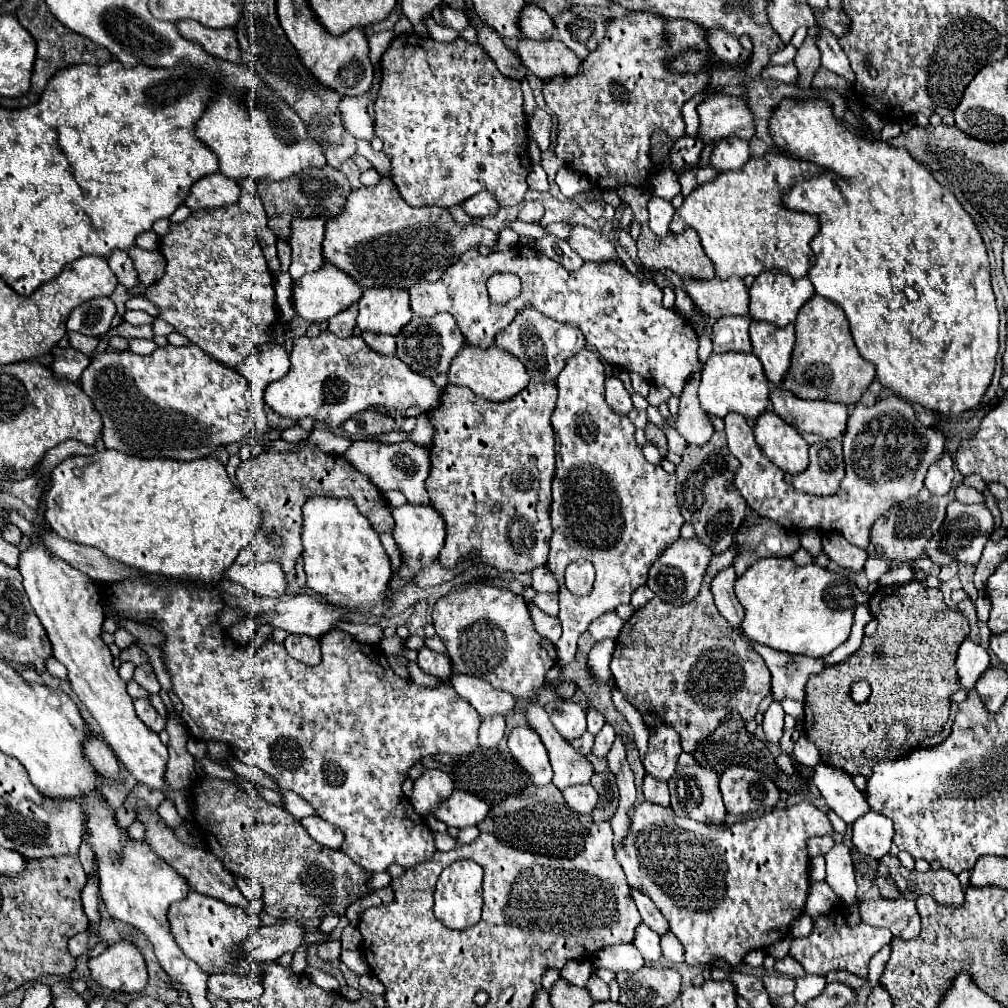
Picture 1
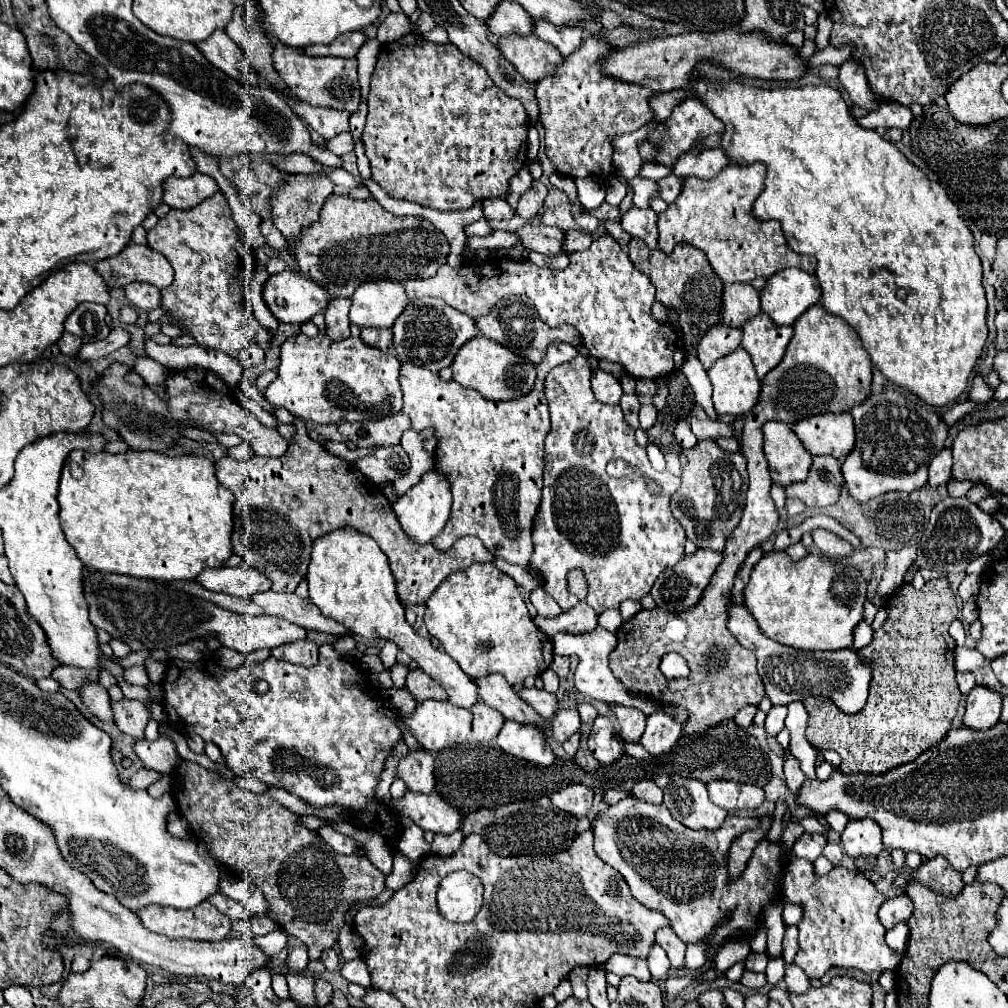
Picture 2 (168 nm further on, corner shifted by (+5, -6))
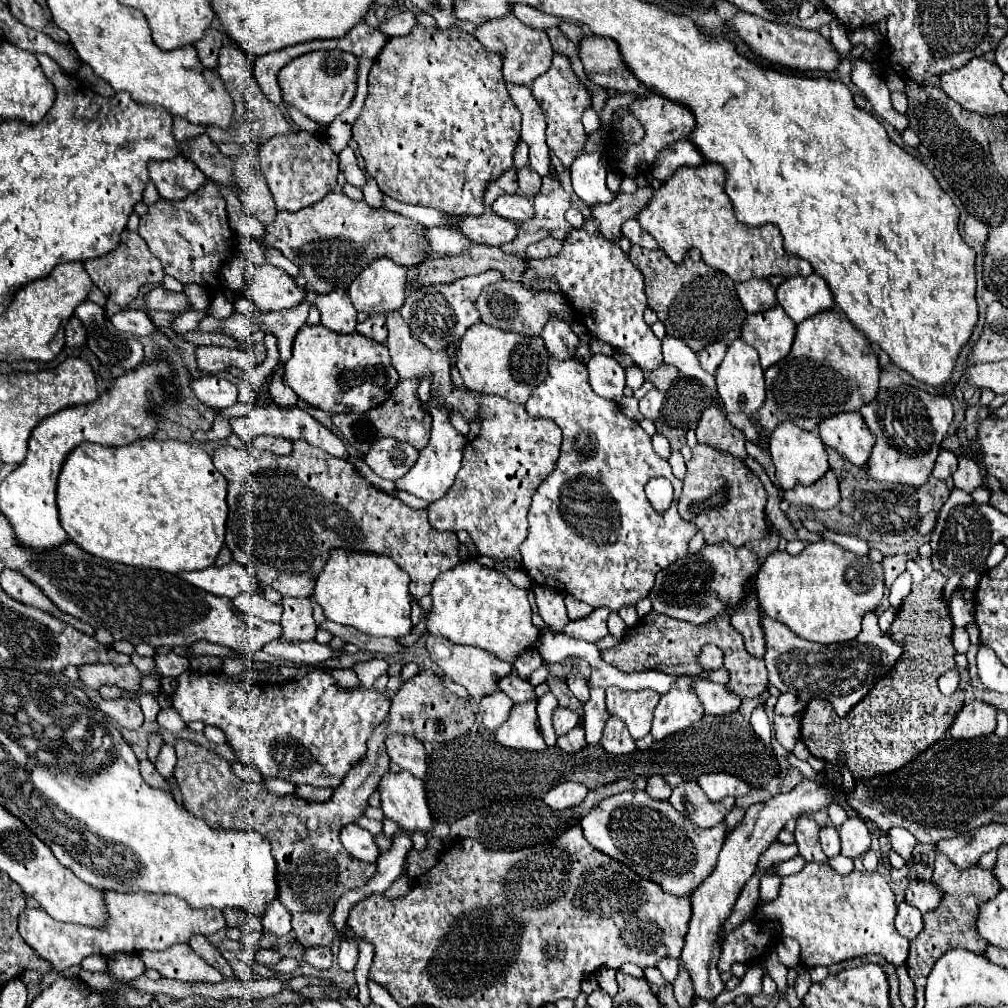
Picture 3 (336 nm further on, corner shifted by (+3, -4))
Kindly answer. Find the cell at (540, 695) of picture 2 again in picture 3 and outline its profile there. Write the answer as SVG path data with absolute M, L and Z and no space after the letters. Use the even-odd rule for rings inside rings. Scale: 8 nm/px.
M511 672L509 676L505 676L499 684L501 684L501 690L503 690L515 704L519 704L519 702L529 702L529 700L535 700L535 698L537 698L535 688L533 688L527 680L523 680L519 674L515 674L515 672Z

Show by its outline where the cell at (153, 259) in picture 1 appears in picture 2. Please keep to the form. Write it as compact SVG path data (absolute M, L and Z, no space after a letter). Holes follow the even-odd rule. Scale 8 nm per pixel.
M129 242L121 254L97 262L95 270L109 288L123 288L131 282L149 282L163 290L173 282L173 268L165 256L151 250L147 244L135 242Z

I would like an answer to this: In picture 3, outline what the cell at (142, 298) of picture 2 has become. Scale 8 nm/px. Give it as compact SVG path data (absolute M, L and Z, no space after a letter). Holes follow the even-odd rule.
M157 286L145 294L145 306L151 310L165 310L165 312L183 312L187 308L185 294L173 294L163 286Z

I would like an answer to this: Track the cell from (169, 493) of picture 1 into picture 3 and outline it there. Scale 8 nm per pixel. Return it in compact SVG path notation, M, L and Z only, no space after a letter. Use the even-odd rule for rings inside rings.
M141 438L119 448L89 442L81 444L67 456L57 484L59 520L71 542L105 560L171 574L203 570L215 564L215 558L225 544L225 498L227 480L213 468L211 456L203 448L179 440L155 442Z

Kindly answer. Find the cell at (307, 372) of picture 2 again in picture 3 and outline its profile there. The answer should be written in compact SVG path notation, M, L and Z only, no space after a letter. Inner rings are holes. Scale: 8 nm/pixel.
M305 324L295 336L293 356L285 364L283 382L293 388L299 400L313 408L329 414L363 414L391 396L391 390L399 382L399 374L391 366L391 356L383 344L367 340L357 332L339 336L321 324Z

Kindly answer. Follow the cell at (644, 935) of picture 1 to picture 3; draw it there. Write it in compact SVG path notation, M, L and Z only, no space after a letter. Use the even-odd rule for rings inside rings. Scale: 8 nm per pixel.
M665 956L663 960L659 960L657 968L661 970L661 974L663 974L663 978L665 978L667 982L673 982L675 976L677 976L677 970L679 970L679 960Z

